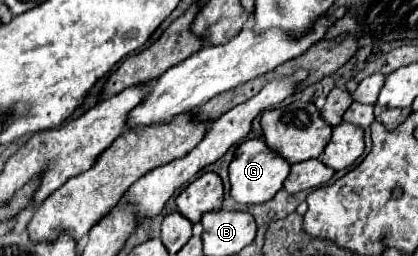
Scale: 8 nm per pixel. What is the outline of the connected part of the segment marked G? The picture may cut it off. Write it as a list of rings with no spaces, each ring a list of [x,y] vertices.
[[[253,138],[253,140],[245,140],[237,146],[235,156],[229,164],[229,180],[231,180],[231,196],[241,202],[241,204],[261,204],[271,200],[281,188],[285,178],[289,176],[289,162],[275,154],[263,138]]]

